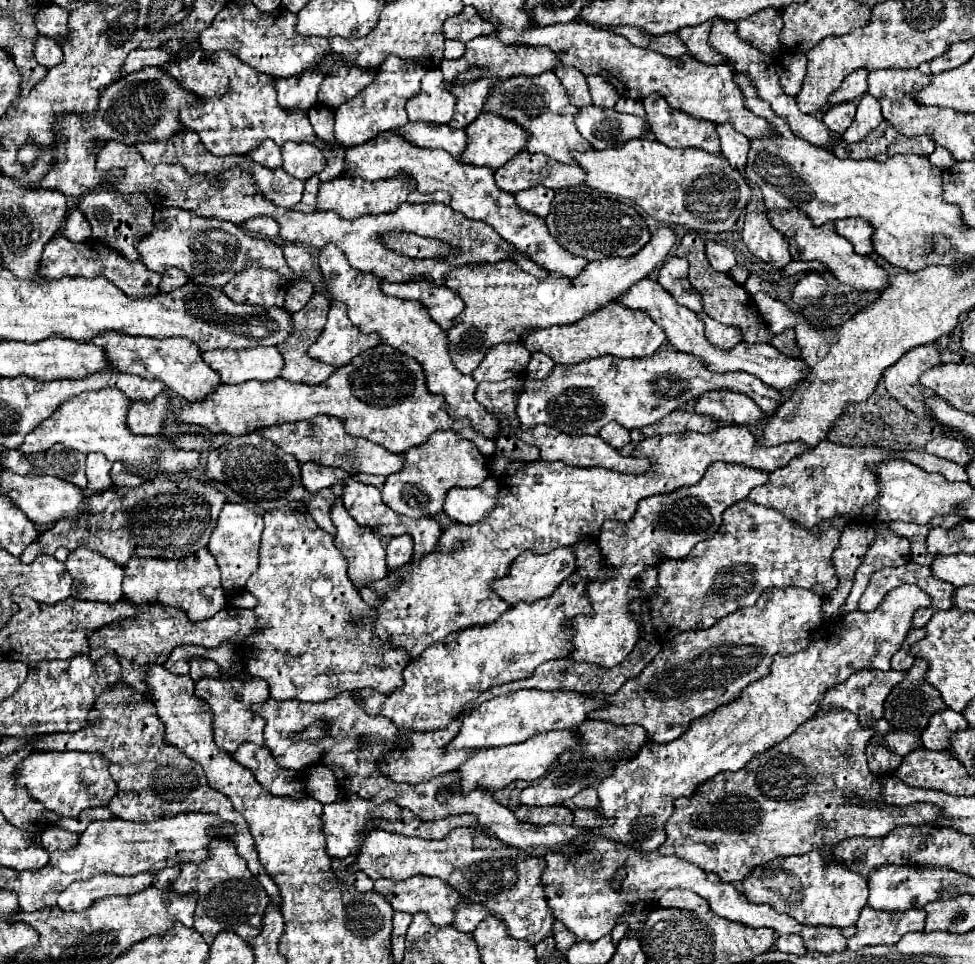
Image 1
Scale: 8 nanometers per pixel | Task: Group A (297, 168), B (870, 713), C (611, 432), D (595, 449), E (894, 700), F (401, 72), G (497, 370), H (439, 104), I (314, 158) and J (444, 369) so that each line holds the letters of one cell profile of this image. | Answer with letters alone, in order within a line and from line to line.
A I
B
C
D
E
F
G
H
J

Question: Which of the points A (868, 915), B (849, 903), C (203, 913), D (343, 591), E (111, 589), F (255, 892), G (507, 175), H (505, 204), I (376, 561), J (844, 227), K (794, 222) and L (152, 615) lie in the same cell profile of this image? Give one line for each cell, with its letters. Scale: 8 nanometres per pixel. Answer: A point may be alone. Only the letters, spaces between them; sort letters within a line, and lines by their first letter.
A
B
C F
D
E
G
H
I
J
K
L

